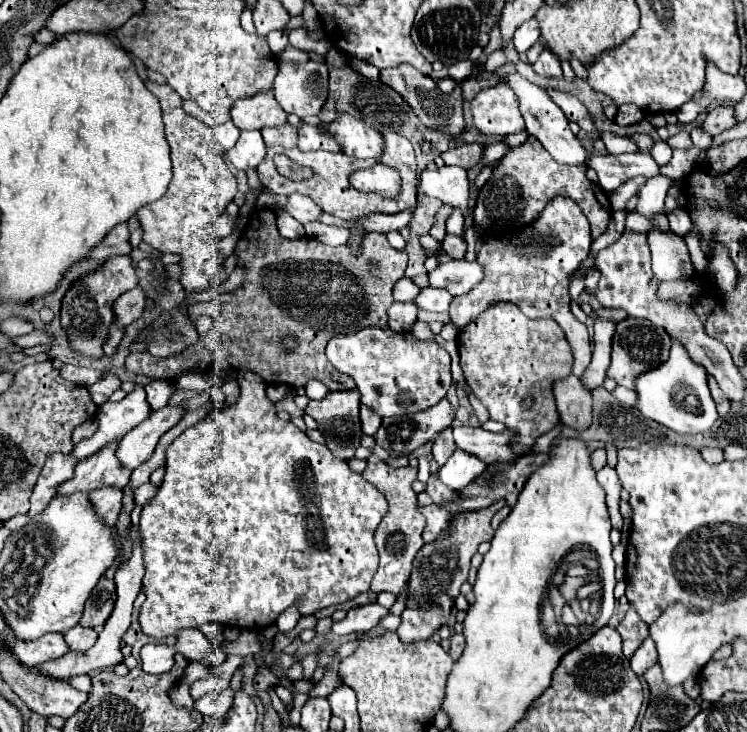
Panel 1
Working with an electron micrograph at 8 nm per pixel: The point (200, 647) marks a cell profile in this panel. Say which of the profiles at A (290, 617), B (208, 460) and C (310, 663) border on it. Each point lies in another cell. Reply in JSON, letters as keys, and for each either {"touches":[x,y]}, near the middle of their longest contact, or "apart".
{"A":"apart","B":{"touches":[186,628]},"C":"apart"}

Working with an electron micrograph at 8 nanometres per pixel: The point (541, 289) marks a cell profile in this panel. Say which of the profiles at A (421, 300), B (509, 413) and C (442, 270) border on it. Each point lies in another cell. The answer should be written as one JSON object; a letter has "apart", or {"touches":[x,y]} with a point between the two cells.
{"A":{"touches":[449,304]},"B":{"touches":[532,318]},"C":{"touches":[477,282]}}

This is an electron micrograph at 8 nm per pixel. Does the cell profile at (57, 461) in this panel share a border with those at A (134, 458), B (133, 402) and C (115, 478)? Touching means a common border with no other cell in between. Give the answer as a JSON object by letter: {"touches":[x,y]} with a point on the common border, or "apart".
{"A":"apart","B":{"touches":[75,456]},"C":{"touches":[68,480]}}

